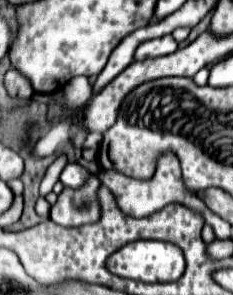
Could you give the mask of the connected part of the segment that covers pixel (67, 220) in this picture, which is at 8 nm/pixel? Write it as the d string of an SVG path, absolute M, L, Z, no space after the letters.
M92 176L92 182L88 182L88 186L82 186L80 190L64 188L58 196L58 202L50 210L50 220L66 228L96 222L100 212L96 202L98 186L98 178Z

